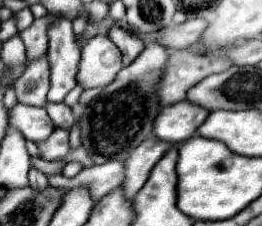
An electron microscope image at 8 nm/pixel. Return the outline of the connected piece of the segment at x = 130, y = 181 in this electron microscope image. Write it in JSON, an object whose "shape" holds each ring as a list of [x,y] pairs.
{"shape":[[[148,137],[146,141],[142,141],[134,151],[132,157],[128,157],[128,161],[124,161],[124,183],[122,183],[122,191],[124,197],[130,201],[134,199],[134,195],[142,189],[142,185],[148,179],[150,169],[156,165],[156,161],[170,149],[172,145],[164,143],[164,141],[156,141],[154,137]]]}

